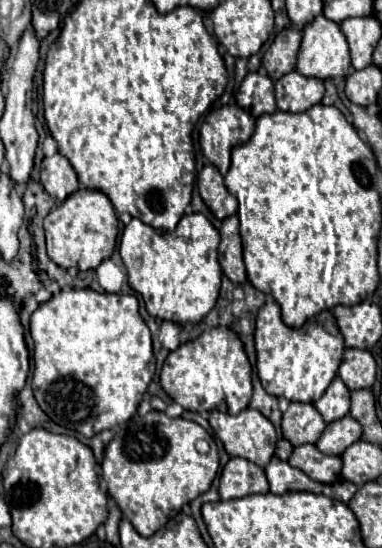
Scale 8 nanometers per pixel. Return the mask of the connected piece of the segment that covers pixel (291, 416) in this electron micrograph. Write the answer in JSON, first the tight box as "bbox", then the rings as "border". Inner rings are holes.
{"bbox":[281,403,325,447],"border":[[[291,403],[289,409],[283,413],[281,431],[293,447],[317,443],[323,429],[325,421],[311,403]]]}

